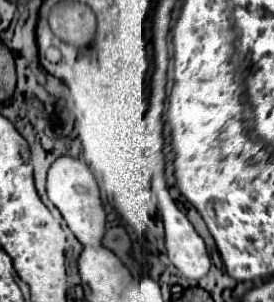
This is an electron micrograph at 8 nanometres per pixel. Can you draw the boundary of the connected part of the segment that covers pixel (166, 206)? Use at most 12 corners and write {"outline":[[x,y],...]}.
{"outline":[[152,177],[172,265],[198,281],[210,269],[202,237],[168,193]]}

